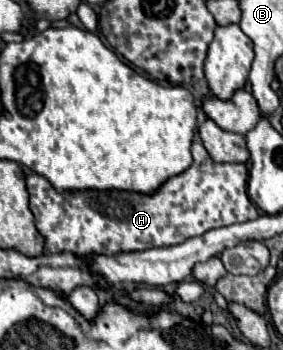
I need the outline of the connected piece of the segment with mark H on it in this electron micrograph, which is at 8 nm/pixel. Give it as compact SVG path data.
M200 142L192 144L192 166L168 178L156 192L140 194L130 190L70 190L58 192L40 174L26 178L30 210L38 232L44 236L44 250L50 254L118 254L138 252L154 246L174 246L188 238L202 236L212 228L254 220L256 204L248 198L244 164L214 162Z

